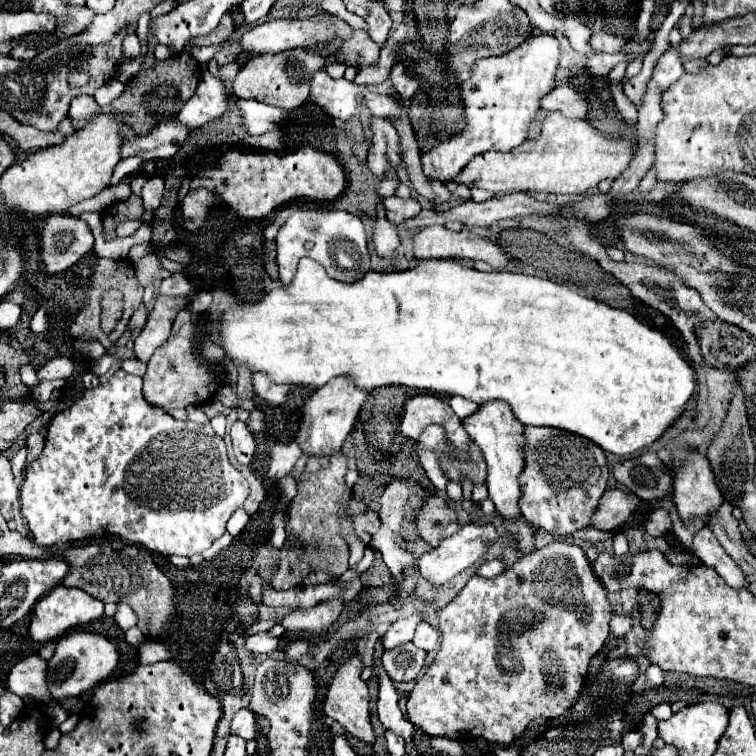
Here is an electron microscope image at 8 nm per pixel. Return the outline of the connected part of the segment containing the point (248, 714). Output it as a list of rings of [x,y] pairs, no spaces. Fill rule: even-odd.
[[[240,709],[232,719],[232,735],[242,737],[244,741],[252,741],[256,739],[256,733],[256,715],[250,709]]]

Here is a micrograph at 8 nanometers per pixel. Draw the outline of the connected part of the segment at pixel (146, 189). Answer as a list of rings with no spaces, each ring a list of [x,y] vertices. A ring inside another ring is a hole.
[[[160,177],[148,179],[144,183],[144,187],[142,187],[142,203],[144,203],[144,209],[146,211],[158,209],[160,199],[162,199],[162,193],[164,193],[164,181]]]

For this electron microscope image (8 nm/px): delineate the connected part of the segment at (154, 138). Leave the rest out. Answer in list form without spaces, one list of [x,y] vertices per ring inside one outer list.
[[[178,119],[162,121],[162,125],[150,131],[148,135],[126,139],[122,143],[122,157],[138,155],[146,161],[148,159],[168,159],[180,149],[180,145],[186,141],[190,133],[192,129],[180,123]]]

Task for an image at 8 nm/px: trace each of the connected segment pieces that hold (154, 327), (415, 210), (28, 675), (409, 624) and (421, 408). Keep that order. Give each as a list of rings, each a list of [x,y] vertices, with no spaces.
[[[158,295],[156,303],[154,303],[154,309],[148,315],[146,327],[142,329],[142,333],[134,341],[134,353],[142,363],[148,363],[148,359],[156,351],[156,347],[160,347],[168,339],[176,313],[180,309],[184,309],[186,305],[188,305],[188,301]]]
[[[386,197],[382,199],[382,205],[386,209],[386,219],[392,221],[394,225],[400,225],[402,221],[410,219],[410,217],[416,217],[422,207],[416,199],[400,199],[400,197]]]
[[[30,655],[18,661],[8,673],[6,687],[22,699],[34,697],[42,703],[50,701],[50,693],[46,687],[46,661],[38,655]]]
[[[414,613],[392,623],[392,627],[384,635],[384,649],[394,649],[394,647],[400,647],[402,643],[408,643],[414,637],[416,623],[420,621],[424,621],[424,617],[420,613]]]
[[[416,395],[406,401],[406,415],[402,415],[400,421],[400,429],[406,437],[418,439],[420,431],[434,423],[446,427],[446,435],[458,453],[468,451],[470,437],[466,435],[458,415],[452,411],[448,401],[432,395]]]

